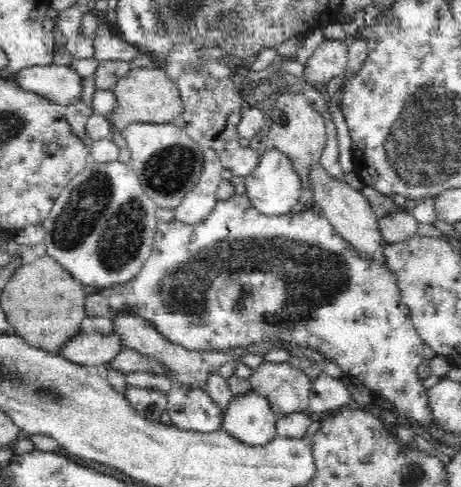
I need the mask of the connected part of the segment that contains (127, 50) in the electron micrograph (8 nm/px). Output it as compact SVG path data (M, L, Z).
M98 28L98 34L96 34L96 40L93 40L93 43L96 48L96 52L93 52L96 60L131 61L138 58L140 54L146 54L144 50L140 50L123 38L116 38L114 34L110 34L108 28Z

